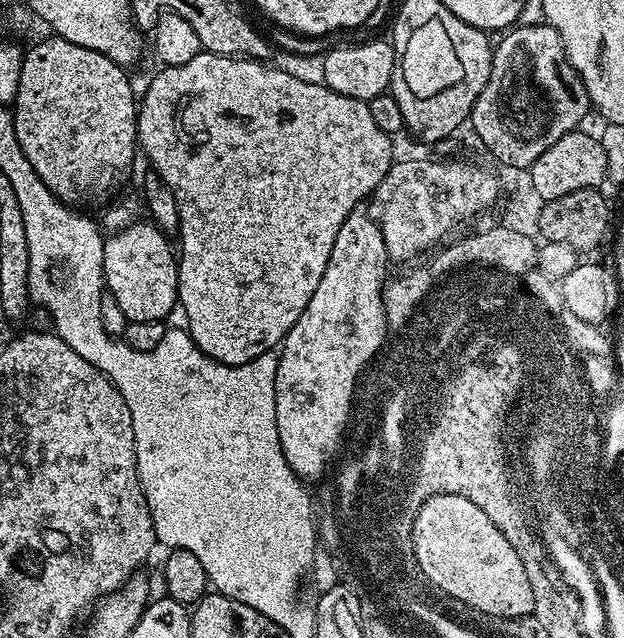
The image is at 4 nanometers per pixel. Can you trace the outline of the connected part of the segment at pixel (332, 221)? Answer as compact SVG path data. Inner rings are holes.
M202 50L199 55L192 57L192 61L185 62L184 65L176 65L175 67L162 67L154 75L154 80L146 87L146 92L141 92L140 102L138 103L138 145L141 154L146 154L146 159L150 162L149 166L164 181L164 185L168 185L168 189L172 189L172 197L176 197L176 205L180 213L180 226L177 234L182 235L182 251L177 256L178 260L178 303L180 311L186 314L185 326L188 328L190 335L194 339L194 344L202 350L208 357L212 357L216 361L220 361L224 365L244 365L248 361L252 361L256 357L260 357L260 353L265 351L274 351L285 339L287 333L292 329L292 325L296 325L296 321L300 317L300 313L304 313L304 309L308 305L308 301L312 301L312 293L316 293L316 285L320 285L320 277L324 277L324 268L328 266L328 257L332 253L332 244L336 241L336 233L340 233L340 225L344 225L344 221L348 217L348 213L352 213L355 207L363 202L365 195L374 195L377 192L380 181L384 181L384 177L388 173L391 163L395 162L394 147L391 136L384 133L384 129L379 129L376 121L372 121L372 113L368 113L368 102L353 99L352 97L344 97L340 93L336 93L323 85L321 82L309 83L306 79L301 79L298 75L289 75L286 71L281 71L278 67L269 67L271 64L266 61L257 59L243 59L233 55L213 55L211 51Z

